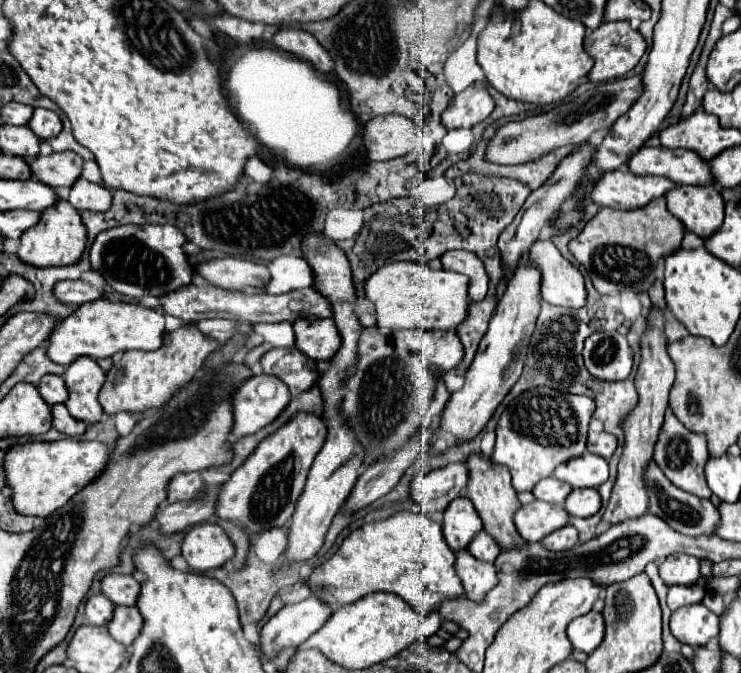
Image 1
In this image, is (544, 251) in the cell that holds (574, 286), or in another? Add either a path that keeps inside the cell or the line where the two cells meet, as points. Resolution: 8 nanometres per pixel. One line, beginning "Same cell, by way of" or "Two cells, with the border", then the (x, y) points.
Same cell, by way of (562, 269)

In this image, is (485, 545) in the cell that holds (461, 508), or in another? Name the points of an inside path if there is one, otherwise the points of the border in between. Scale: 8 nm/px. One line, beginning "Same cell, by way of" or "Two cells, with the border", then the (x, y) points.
Two cells, with the border (468, 548), (468, 545), (472, 542), (472, 539), (483, 528)

